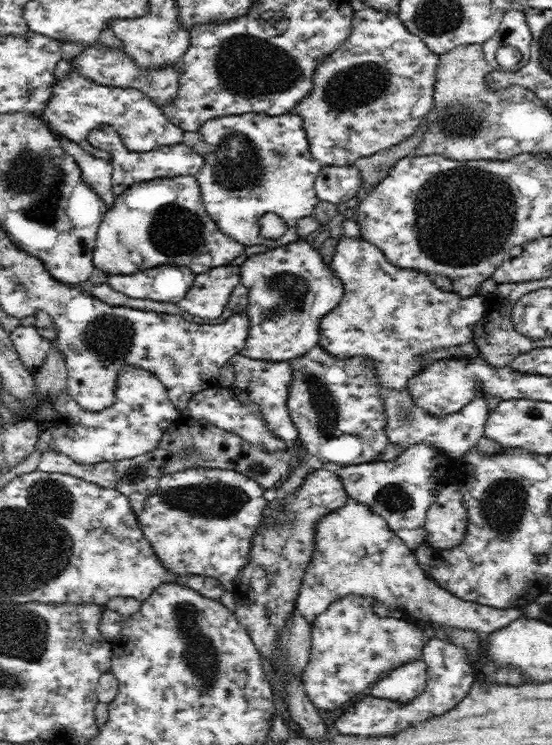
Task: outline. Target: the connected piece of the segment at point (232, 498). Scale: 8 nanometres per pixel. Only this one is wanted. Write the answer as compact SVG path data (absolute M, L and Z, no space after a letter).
M188 468L162 476L154 494L146 498L142 513L137 518L159 561L174 575L212 577L221 584L226 581L233 584L250 561L248 554L266 509L264 488L250 476L237 470Z

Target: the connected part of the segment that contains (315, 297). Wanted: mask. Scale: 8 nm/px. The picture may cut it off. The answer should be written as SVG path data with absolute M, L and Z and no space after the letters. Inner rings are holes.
M303 239L279 245L276 248L263 253L252 255L239 266L240 282L248 289L247 316L250 318L250 330L246 344L240 352L254 360L271 360L272 362L284 362L290 358L304 356L310 348L318 346L320 342L320 322L336 306L340 304L340 298L344 294L344 285L336 277L332 267L312 243ZM271 308L276 308L280 314L276 318L267 319L267 313Z

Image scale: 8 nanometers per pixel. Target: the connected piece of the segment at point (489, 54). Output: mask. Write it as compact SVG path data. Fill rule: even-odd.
M511 8L503 16L496 34L482 46L486 61L490 63L489 67L492 69L498 66L496 53L502 46L516 47L522 53L520 65L526 65L530 59L531 43L532 34L524 11L520 11L520 8L517 10Z

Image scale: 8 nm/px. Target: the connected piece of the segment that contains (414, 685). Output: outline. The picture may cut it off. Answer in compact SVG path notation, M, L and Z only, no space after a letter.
M423 658L418 662L408 662L378 680L371 687L371 695L388 701L410 702L426 688L427 672L428 665Z

